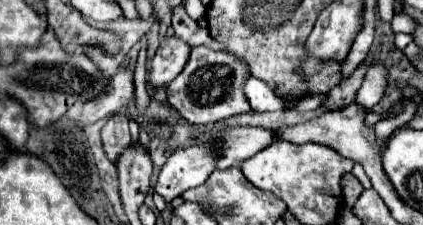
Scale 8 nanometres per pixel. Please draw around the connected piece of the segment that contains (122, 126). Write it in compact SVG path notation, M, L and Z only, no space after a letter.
M123 115L109 117L105 127L101 129L101 143L103 143L105 155L109 157L109 161L117 163L121 153L131 145L127 117L123 117Z

